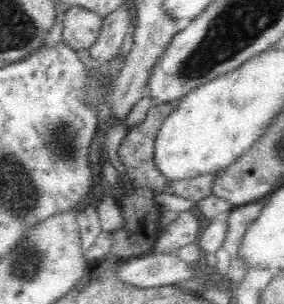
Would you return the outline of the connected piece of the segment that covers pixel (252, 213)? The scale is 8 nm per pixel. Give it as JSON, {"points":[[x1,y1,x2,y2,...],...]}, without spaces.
{"points":[[267,198,261,199,261,201,253,201,253,203,247,203,247,205,234,207,230,211,222,248,229,253,232,259,238,257,241,238,251,223,257,219,257,216,261,213,261,208,265,205,266,201]]}

